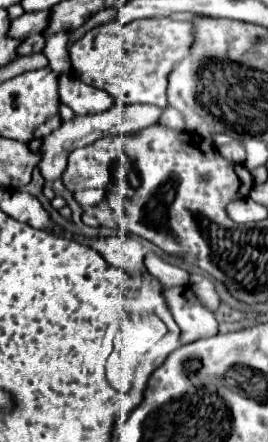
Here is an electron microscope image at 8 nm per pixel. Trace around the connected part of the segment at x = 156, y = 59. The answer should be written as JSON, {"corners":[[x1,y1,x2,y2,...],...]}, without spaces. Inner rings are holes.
{"corners":[[136,19,132,23,118,23,118,21,110,21,104,25,98,25,94,29,90,29,80,41,76,41,70,47,70,57,72,57,72,67,74,73,80,81,104,89,106,93,114,95,116,101,120,103,149,103,166,109,167,101,167,85,166,77,168,73,174,69,174,65,178,61,182,61,192,47,194,41,194,25,192,21,172,21,172,19]]}

